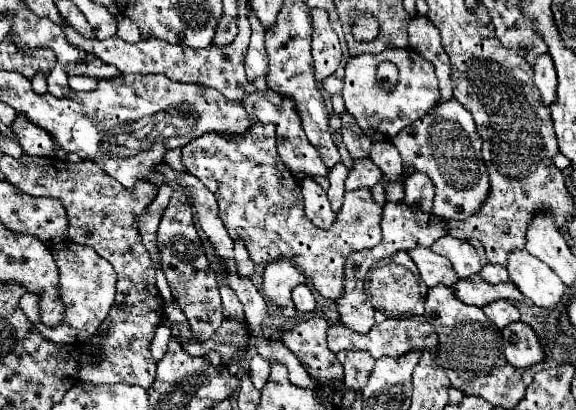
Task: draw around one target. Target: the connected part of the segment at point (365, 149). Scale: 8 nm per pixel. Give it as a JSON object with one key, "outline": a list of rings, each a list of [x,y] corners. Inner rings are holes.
{"outline":[[[342,124],[340,134],[342,134],[342,142],[348,148],[352,158],[366,158],[368,156],[370,148],[372,148],[372,140],[356,124]]]}

